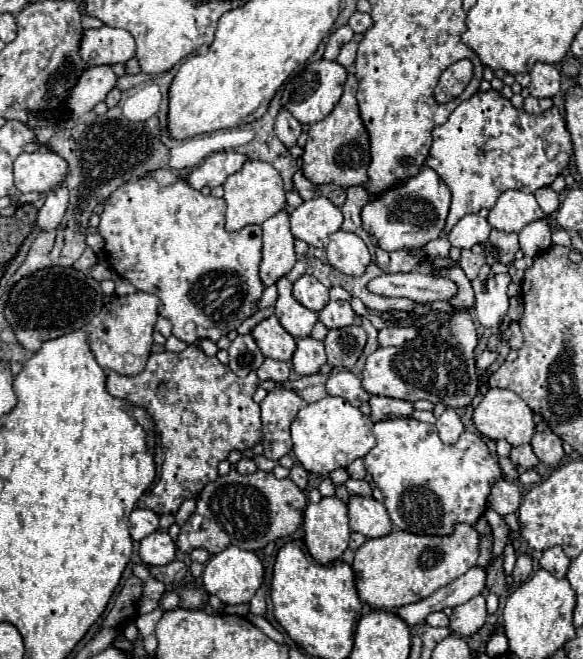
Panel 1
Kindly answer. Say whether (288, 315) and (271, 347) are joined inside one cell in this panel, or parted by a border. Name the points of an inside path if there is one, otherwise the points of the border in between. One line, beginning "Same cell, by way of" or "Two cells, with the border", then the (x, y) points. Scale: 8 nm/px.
Two cells, with the border (274, 315), (281, 322), (281, 326), (296, 339)

